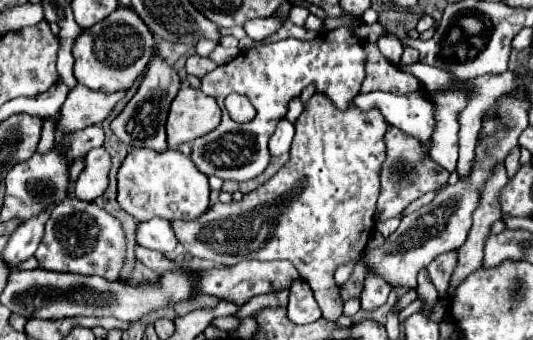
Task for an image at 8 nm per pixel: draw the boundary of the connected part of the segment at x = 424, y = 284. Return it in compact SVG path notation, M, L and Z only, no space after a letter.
M421 269L421 273L417 275L417 295L425 301L425 305L427 305L427 309L423 309L421 313L423 315L429 315L429 309L431 309L431 305L439 299L437 297L437 291L435 291L435 287L433 287L433 283L431 283L431 279L427 277L427 269Z

